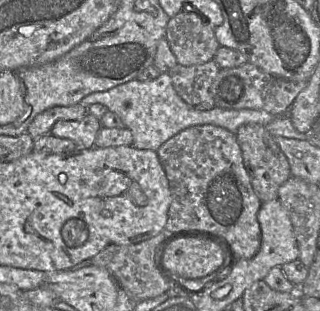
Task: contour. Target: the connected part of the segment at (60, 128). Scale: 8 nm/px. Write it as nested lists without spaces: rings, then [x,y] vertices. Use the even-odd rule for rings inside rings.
[[[88,113],[78,121],[57,121],[50,133],[59,138],[72,140],[77,145],[77,149],[89,149],[95,146],[95,140],[100,129],[99,119]]]

